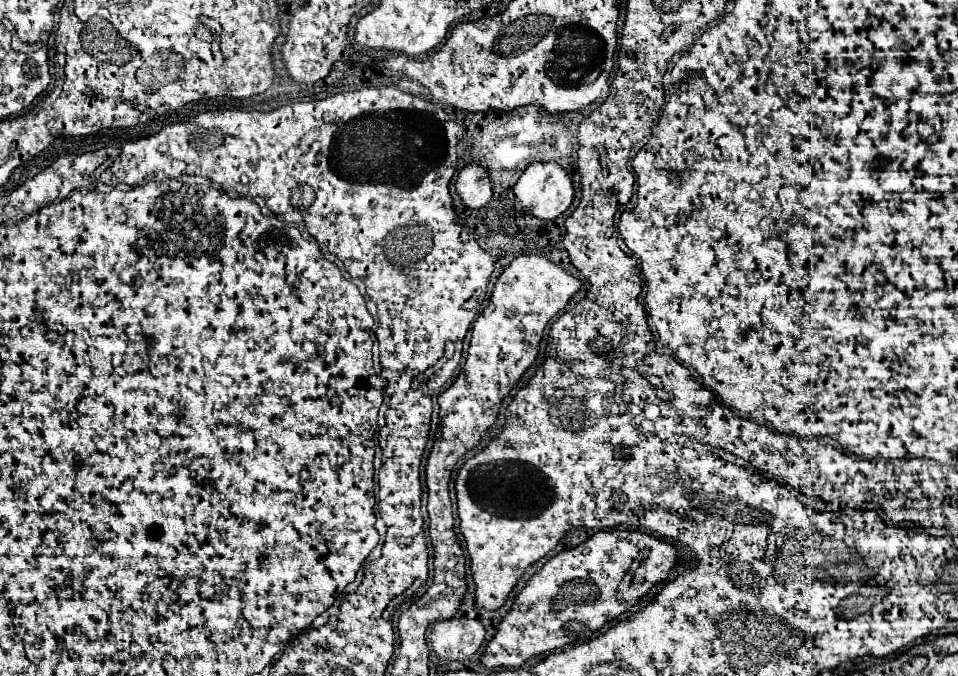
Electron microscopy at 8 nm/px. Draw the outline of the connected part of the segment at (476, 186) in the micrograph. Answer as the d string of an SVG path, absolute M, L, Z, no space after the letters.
M477 163L463 167L463 171L457 177L455 189L457 189L461 201L465 203L465 207L469 207L469 209L483 207L487 201L491 201L491 195L493 195L489 173L485 167L481 167Z

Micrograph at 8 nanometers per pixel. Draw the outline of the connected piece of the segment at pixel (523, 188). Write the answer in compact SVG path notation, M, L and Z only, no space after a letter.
M529 163L513 187L523 207L537 219L557 219L573 203L571 175L557 163Z

